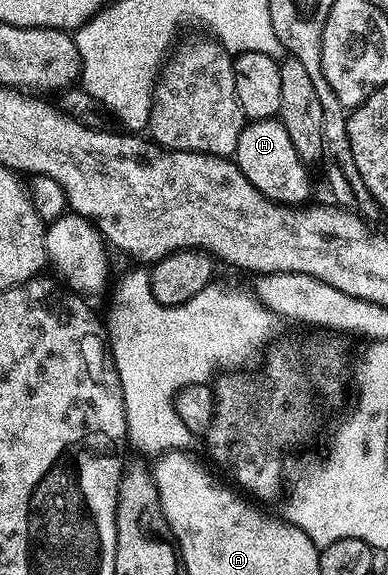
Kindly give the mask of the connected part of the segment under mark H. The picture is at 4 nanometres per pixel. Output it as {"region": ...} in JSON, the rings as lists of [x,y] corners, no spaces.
{"region":[[[278,119],[248,120],[241,131],[241,139],[237,139],[233,160],[241,175],[245,175],[245,179],[249,179],[249,183],[253,183],[253,187],[257,187],[257,191],[271,201],[302,206],[310,198],[307,197],[311,193],[308,166],[297,155],[297,147],[293,147],[289,131],[285,131],[282,121]]]}

